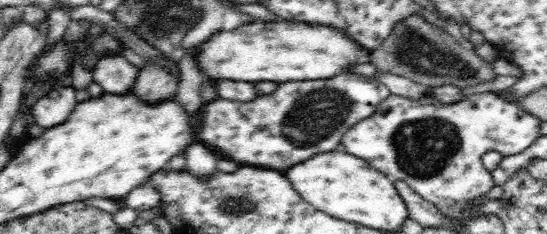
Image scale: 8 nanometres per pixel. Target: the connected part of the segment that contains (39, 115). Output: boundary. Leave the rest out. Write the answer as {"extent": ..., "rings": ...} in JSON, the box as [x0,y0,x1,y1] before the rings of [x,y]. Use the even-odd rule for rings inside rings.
{"extent":[30,88,77,129],"rings":[[[73,88],[51,90],[41,99],[32,102],[30,109],[34,122],[45,129],[63,124],[69,118],[69,112],[77,104]]]}

